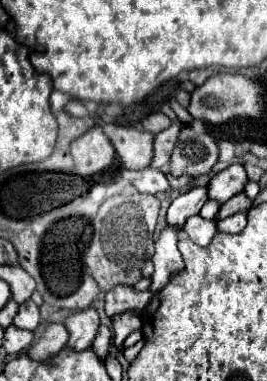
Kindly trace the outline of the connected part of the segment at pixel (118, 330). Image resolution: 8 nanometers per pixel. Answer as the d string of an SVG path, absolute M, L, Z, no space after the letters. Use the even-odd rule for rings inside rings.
M121 313L113 319L113 345L115 349L123 349L123 341L129 333L141 329L141 319L133 313Z

